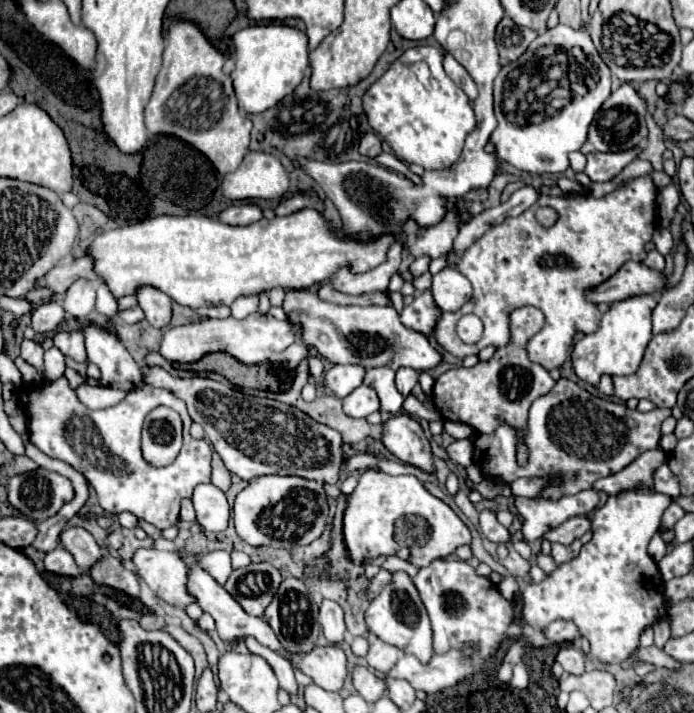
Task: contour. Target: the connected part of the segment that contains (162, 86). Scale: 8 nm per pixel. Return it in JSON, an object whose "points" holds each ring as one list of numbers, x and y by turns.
{"points":[[173,22,167,34,163,64,149,104,145,106,145,126,151,134,173,134,189,142,213,162,221,176,237,170,249,150,249,134,235,134,235,130,231,130,231,122,243,130,243,118,247,118,247,114,237,108,231,78,221,70,223,64,225,56,195,22]]}

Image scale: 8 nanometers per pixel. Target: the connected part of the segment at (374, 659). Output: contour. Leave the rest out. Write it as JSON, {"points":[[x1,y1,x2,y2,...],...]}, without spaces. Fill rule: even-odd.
{"points":[[375,640,375,642,371,642,369,652,367,652,365,658,367,658,367,664,369,664,373,670,387,674,387,672,397,664,397,660,401,658,401,654,403,654,403,652,401,652,399,648,391,646,391,644,383,642,383,640]]}

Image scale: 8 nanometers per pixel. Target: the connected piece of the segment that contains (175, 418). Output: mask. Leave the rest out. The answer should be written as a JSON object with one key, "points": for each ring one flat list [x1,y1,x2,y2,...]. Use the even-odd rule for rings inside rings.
{"points":[[159,406,151,410,143,424,141,454,151,466,175,462,181,450,181,418,175,410]]}

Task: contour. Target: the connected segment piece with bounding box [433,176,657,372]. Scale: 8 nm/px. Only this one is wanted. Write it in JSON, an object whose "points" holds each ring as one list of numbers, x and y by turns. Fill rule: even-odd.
{"points":[[645,176,631,180,627,186,621,186,619,190,615,190,603,198,593,198,589,194,579,194,575,198,541,194,541,198,531,208,527,208,521,216,507,218,503,224,497,224,491,230,487,230,469,250,465,250,465,254,459,260,461,274,469,274,469,282,473,286,473,296,457,312,441,312,441,318,437,320,437,326,433,330,437,344,445,352,449,352,461,360,465,356,477,354,485,346,495,346,495,348,505,346,509,340,509,312,515,308,521,308,521,306,535,306,545,314,545,326,527,342,527,354,533,362,541,364,547,372,551,372,553,368,559,368,571,350,573,336,577,332,591,334,599,328,603,314,597,304,593,304,585,298,587,290,593,290,595,286,603,284,625,262,629,262,629,260,643,262,643,258,647,256,643,246,653,238,653,232,657,230,655,198,657,198,657,188],[543,206,557,210,559,216,553,226,541,226,537,222,535,212],[463,314,479,316,485,326,483,338,473,346,465,344,455,332,455,326]]}

